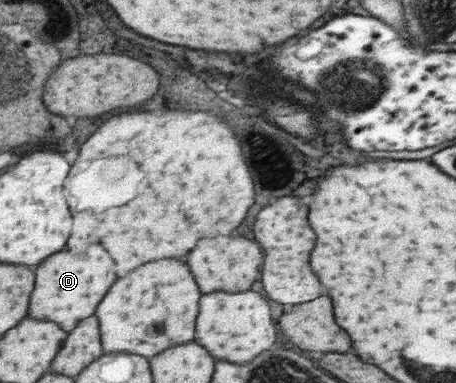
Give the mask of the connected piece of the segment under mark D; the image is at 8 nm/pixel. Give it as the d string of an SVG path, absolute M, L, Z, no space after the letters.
M93 244L83 258L75 258L71 252L63 250L63 254L55 254L55 258L47 262L47 266L39 266L35 274L37 280L30 298L29 316L55 324L59 322L59 326L67 333L77 327L79 320L95 314L97 304L117 280L115 264L101 244Z

